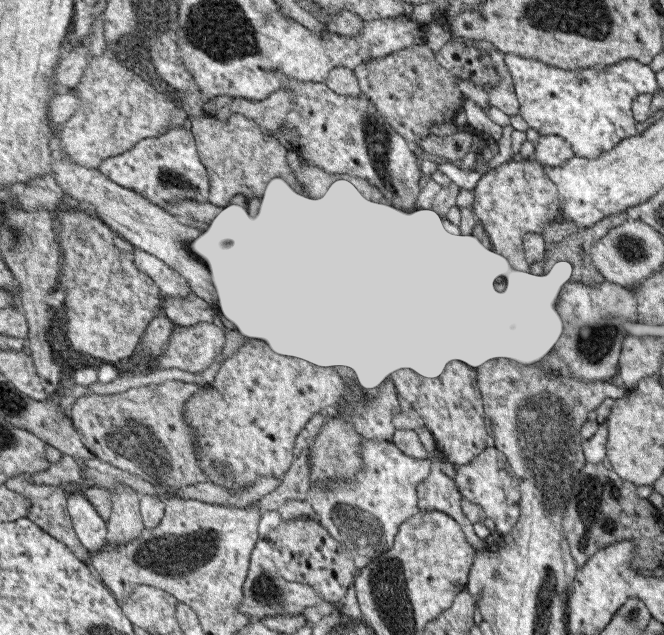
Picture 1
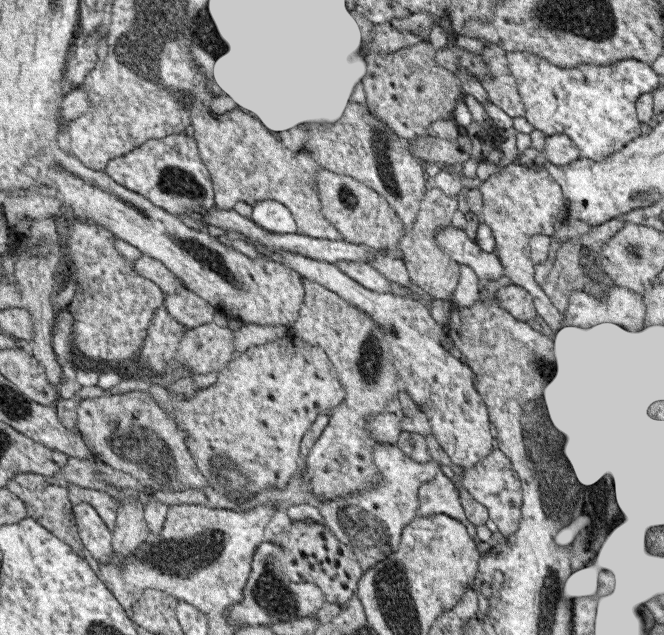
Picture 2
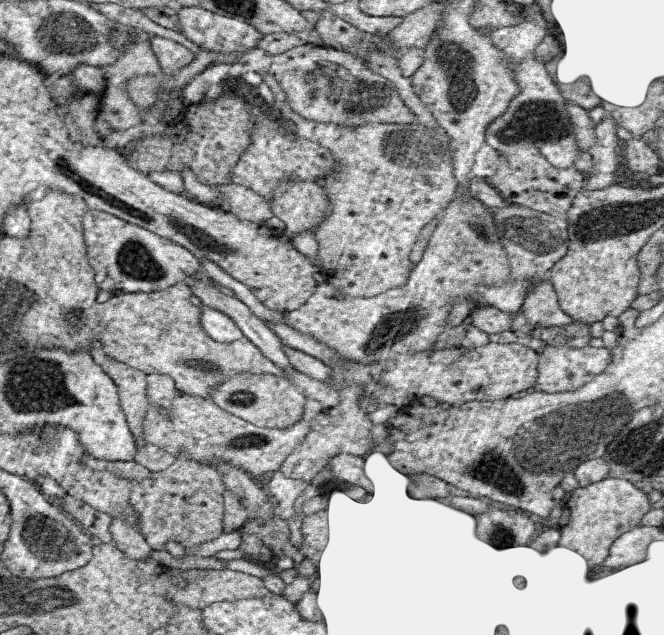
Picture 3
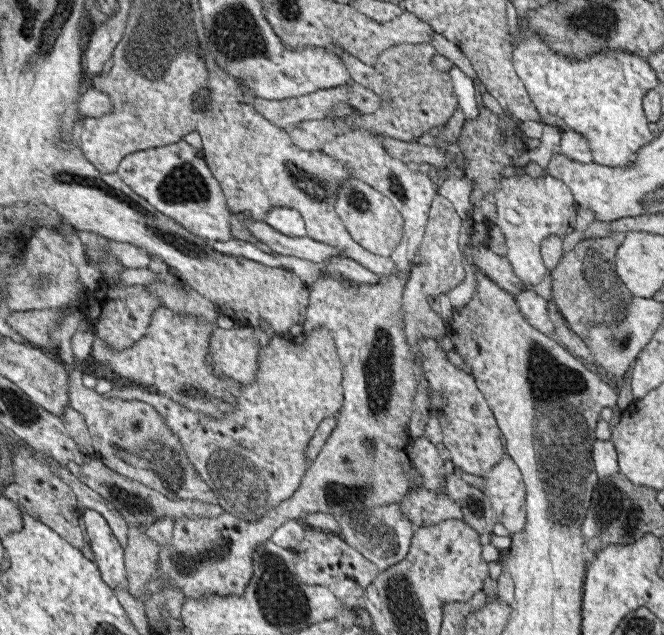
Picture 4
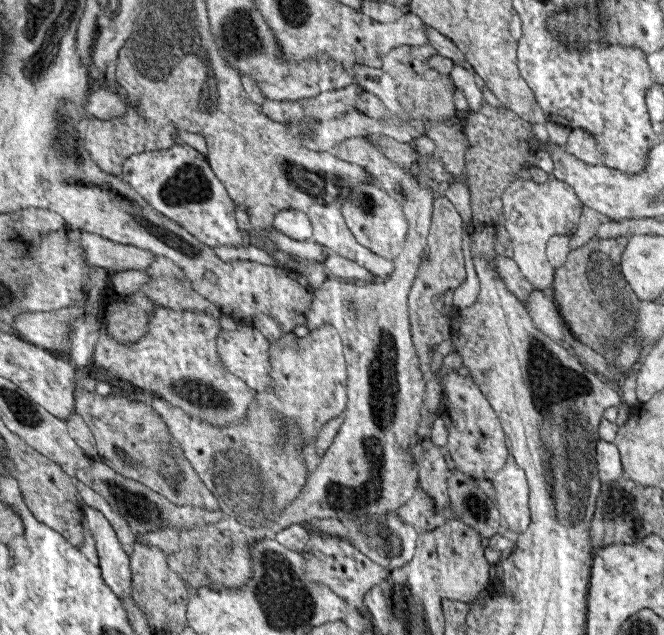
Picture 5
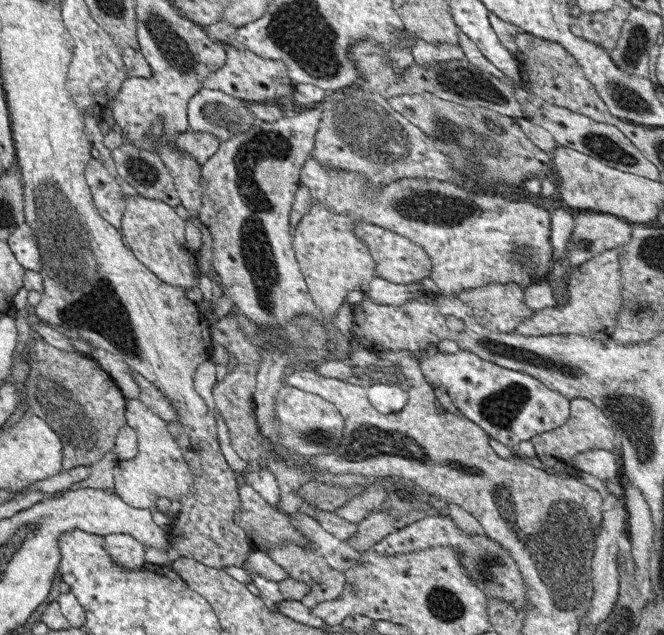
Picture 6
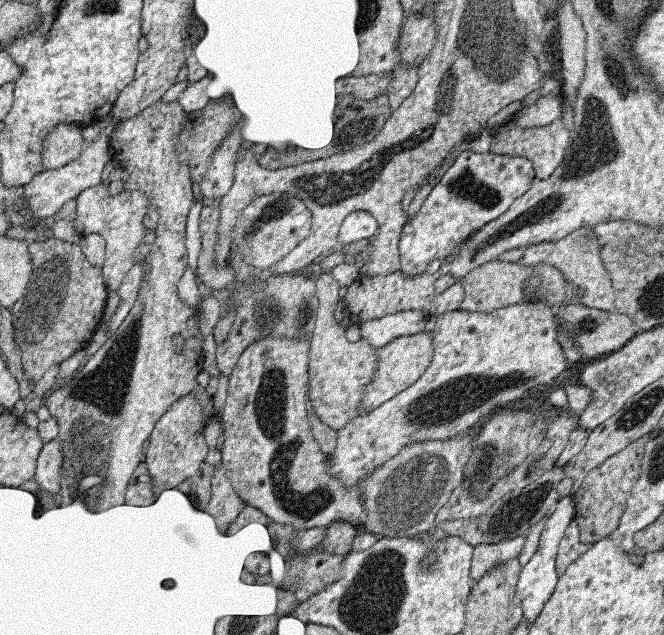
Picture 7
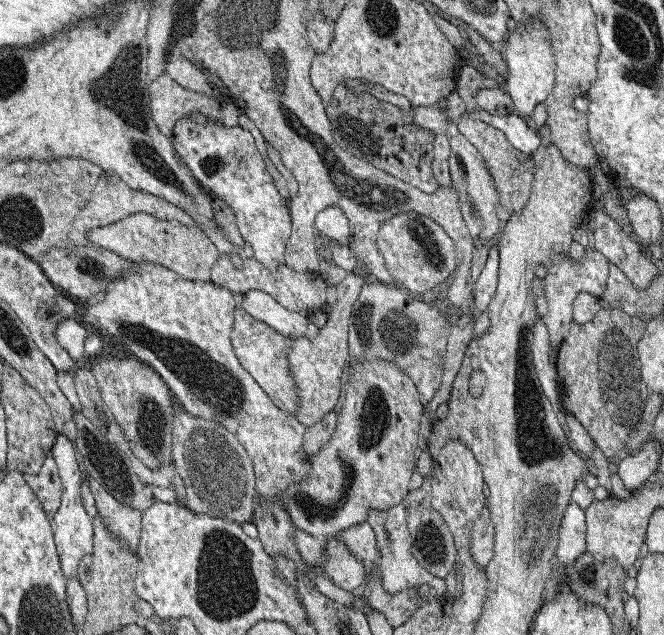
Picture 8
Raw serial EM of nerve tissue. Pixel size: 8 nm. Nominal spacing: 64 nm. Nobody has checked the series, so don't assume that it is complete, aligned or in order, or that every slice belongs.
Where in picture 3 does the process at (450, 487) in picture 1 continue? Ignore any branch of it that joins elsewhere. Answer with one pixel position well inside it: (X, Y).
(540, 307)

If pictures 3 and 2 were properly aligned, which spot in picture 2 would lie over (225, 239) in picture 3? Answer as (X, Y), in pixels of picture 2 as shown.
(209, 270)

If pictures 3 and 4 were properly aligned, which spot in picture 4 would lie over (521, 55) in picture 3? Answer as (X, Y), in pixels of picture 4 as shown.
(212, 619)

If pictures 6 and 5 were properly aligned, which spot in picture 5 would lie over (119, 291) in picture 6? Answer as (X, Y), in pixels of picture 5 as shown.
(531, 398)

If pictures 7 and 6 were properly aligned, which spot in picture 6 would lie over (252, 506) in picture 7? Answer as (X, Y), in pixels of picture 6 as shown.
(207, 156)

